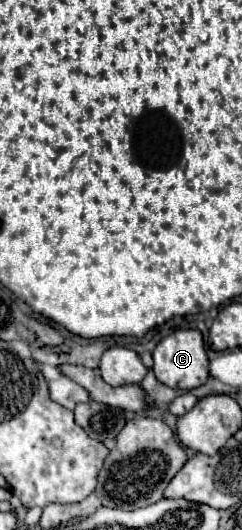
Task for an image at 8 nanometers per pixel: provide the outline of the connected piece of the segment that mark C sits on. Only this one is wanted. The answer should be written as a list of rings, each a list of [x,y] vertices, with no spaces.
[[[177,329],[163,337],[153,351],[153,373],[171,389],[193,389],[203,385],[209,377],[209,359],[205,353],[203,335],[193,329]]]

